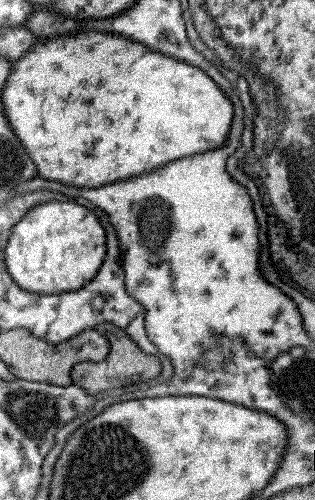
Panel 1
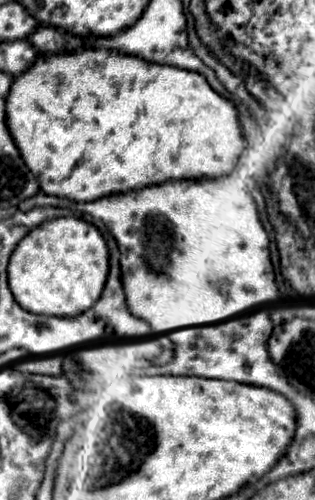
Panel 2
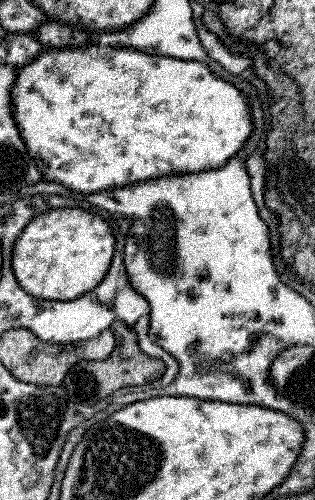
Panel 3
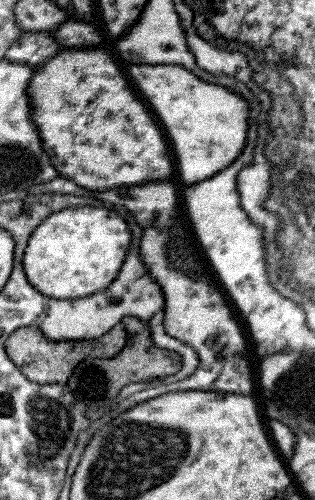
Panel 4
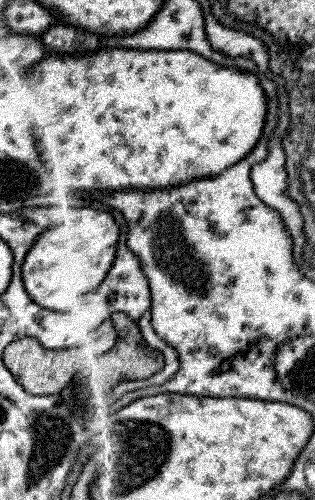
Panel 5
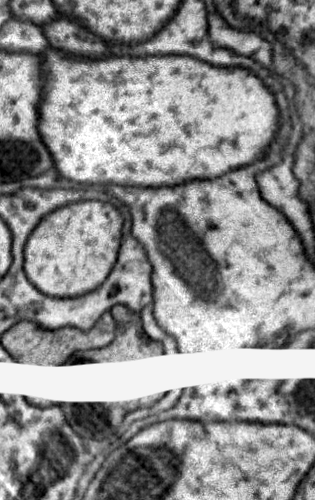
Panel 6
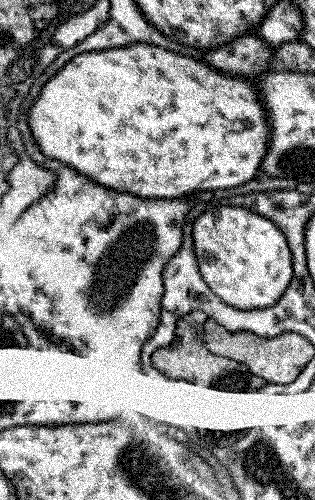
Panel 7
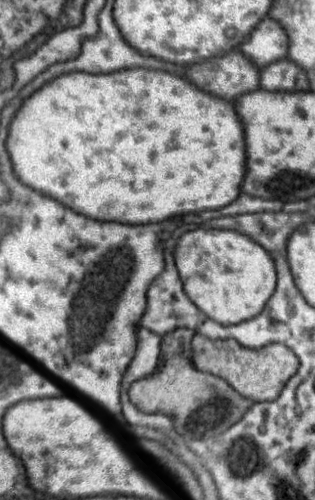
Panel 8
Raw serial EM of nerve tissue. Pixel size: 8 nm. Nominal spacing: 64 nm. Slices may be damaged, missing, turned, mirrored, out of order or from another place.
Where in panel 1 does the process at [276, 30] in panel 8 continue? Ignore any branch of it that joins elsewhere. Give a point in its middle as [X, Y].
[9, 9]

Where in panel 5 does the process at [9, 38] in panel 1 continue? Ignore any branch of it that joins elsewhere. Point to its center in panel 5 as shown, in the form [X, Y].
[22, 51]

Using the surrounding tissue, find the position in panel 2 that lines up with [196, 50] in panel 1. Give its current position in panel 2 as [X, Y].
[194, 58]

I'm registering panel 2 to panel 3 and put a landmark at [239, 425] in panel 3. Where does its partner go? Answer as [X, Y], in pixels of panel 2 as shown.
[238, 403]

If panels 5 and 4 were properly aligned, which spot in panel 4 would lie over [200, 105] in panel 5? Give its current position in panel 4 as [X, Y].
[184, 119]

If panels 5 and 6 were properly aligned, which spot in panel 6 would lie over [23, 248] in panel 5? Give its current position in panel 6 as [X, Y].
[20, 231]

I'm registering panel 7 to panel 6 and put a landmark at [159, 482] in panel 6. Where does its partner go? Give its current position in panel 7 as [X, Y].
[152, 477]

